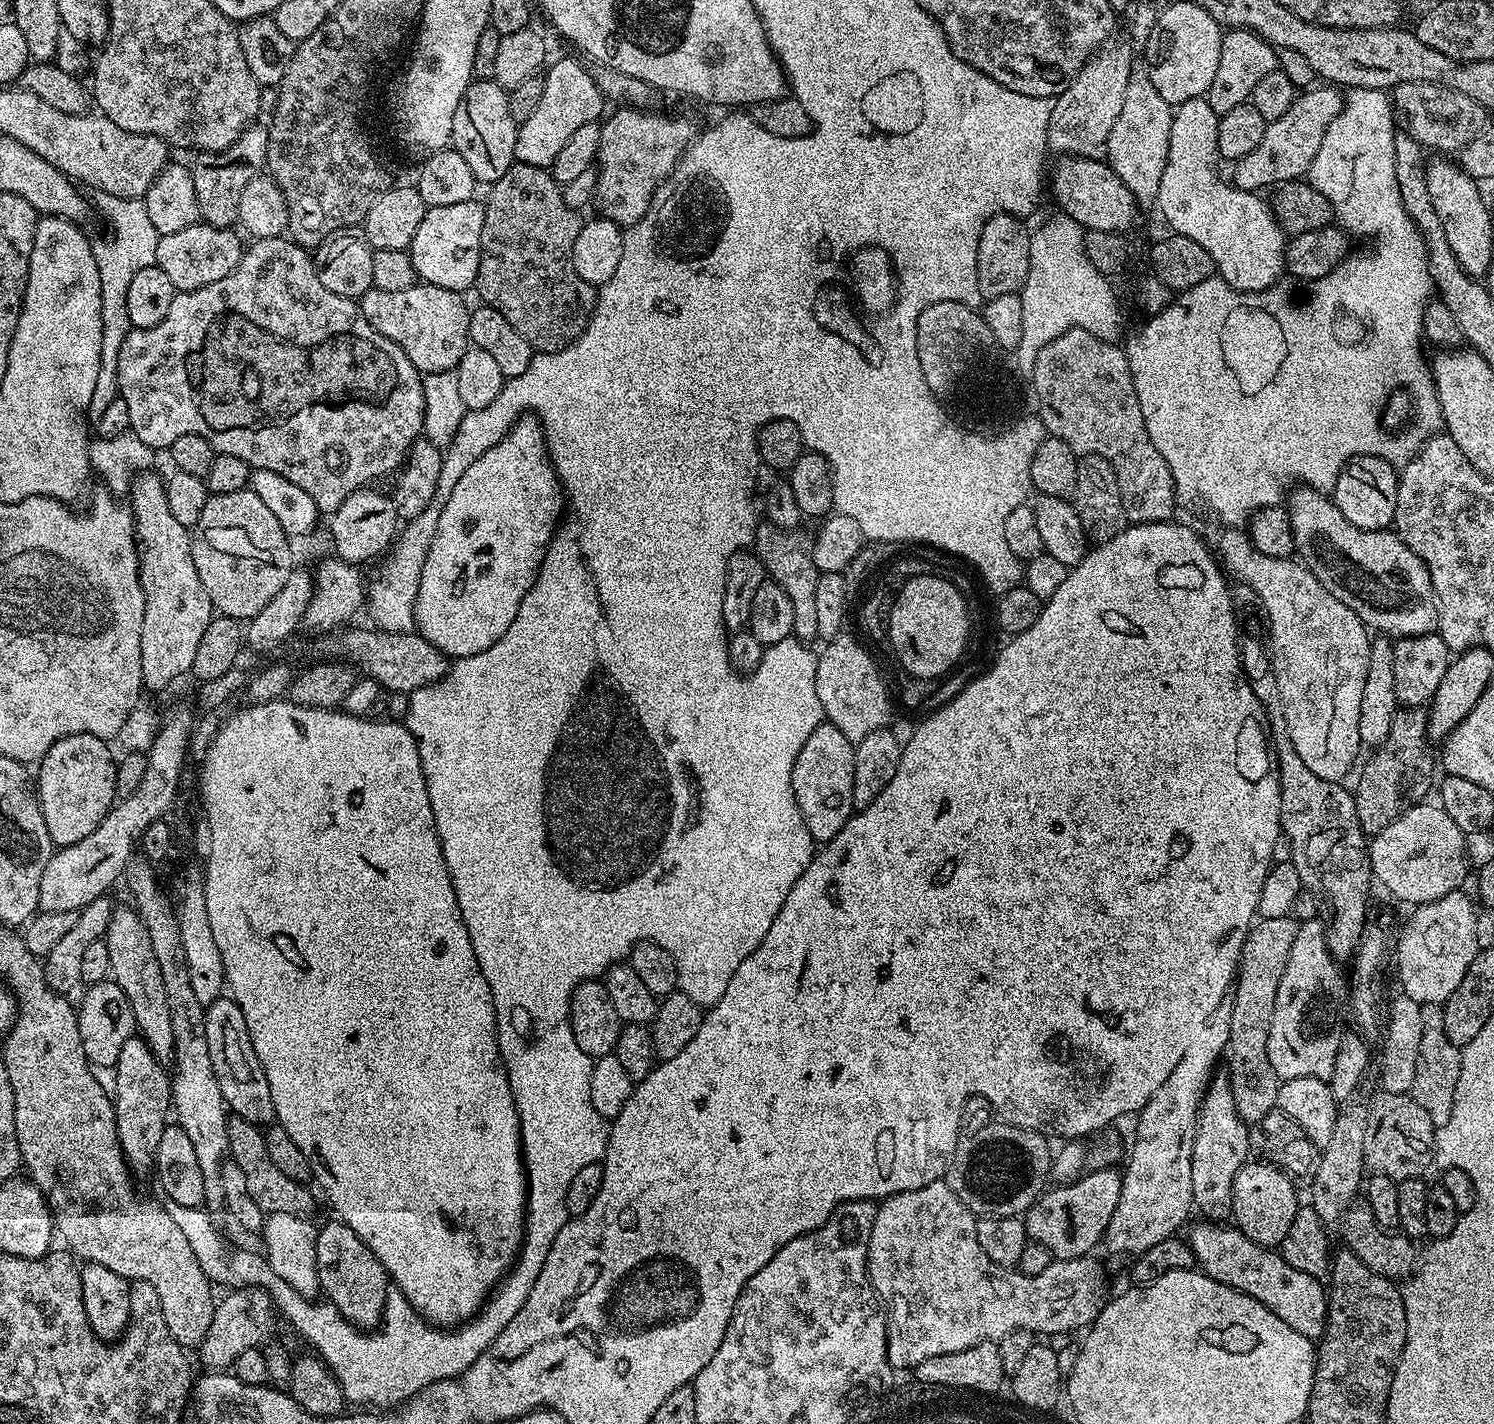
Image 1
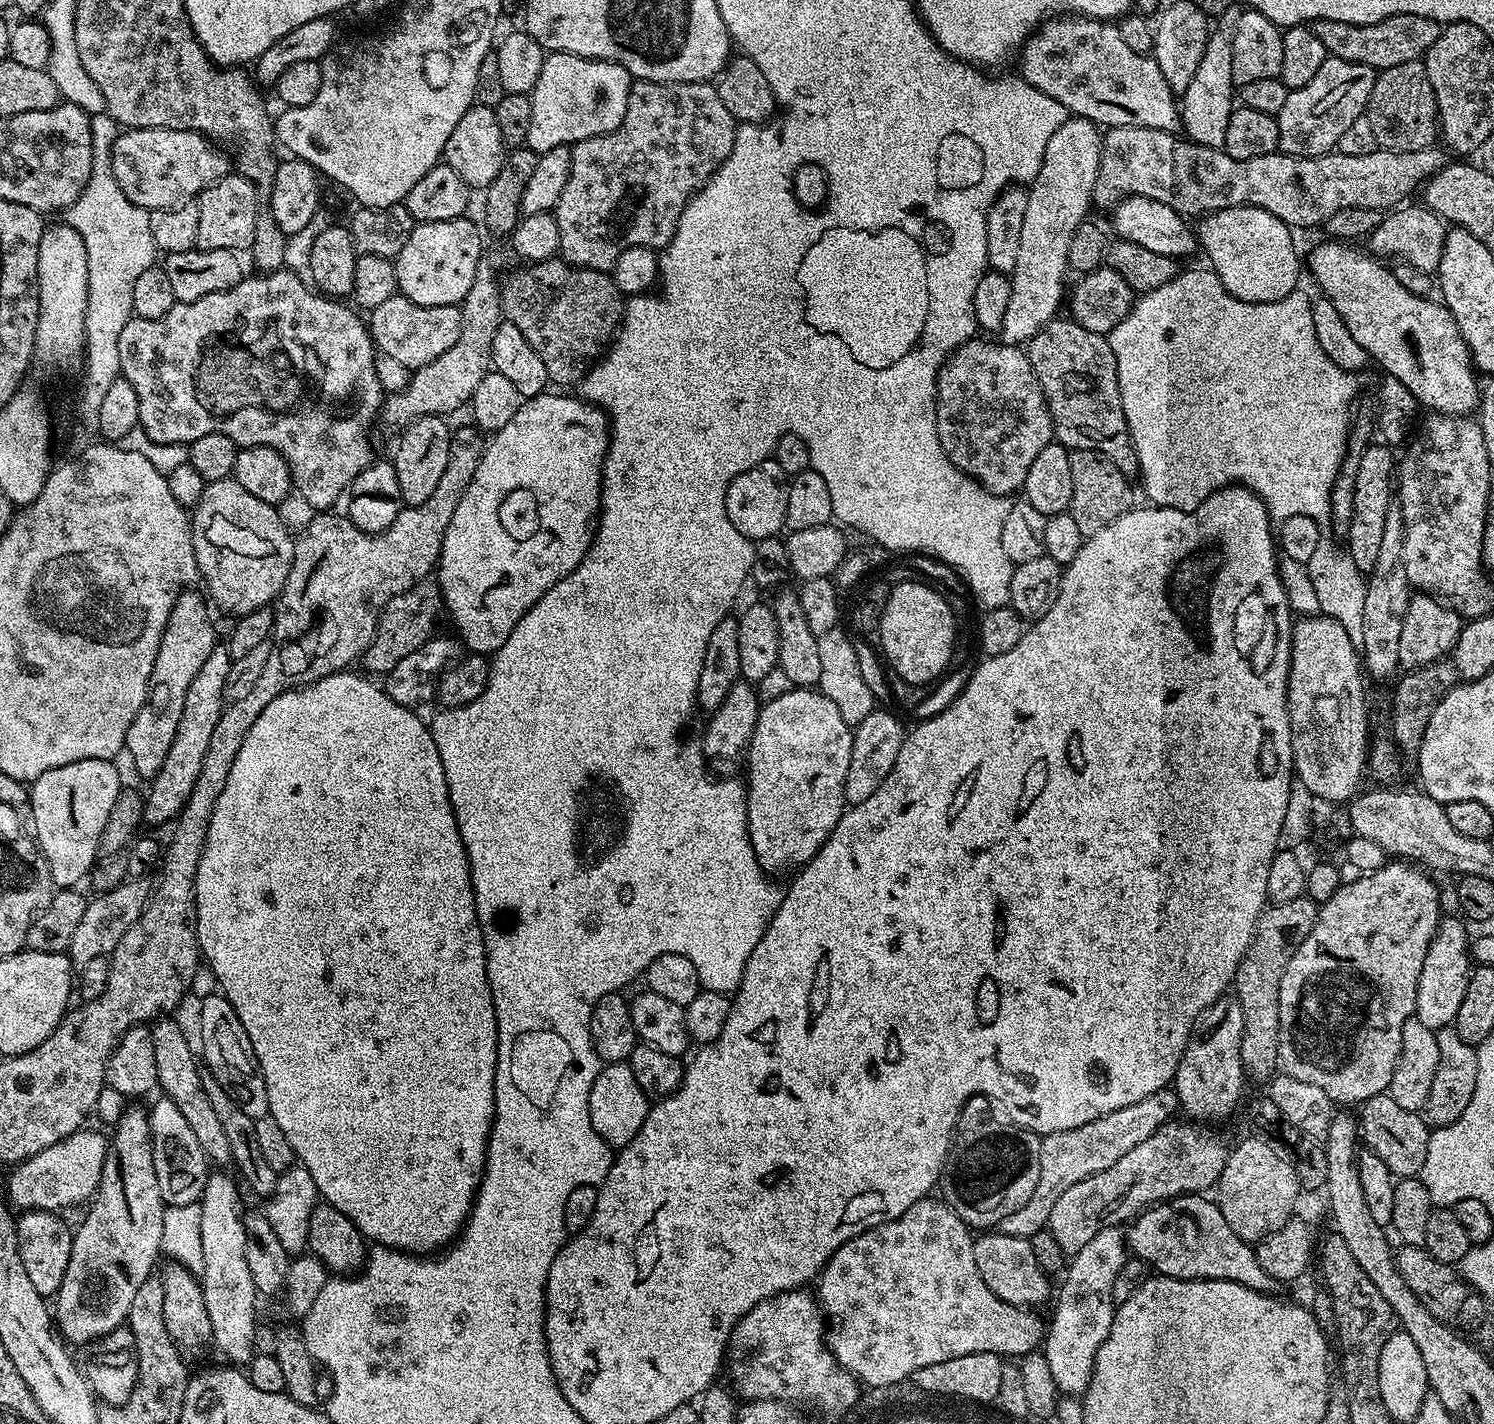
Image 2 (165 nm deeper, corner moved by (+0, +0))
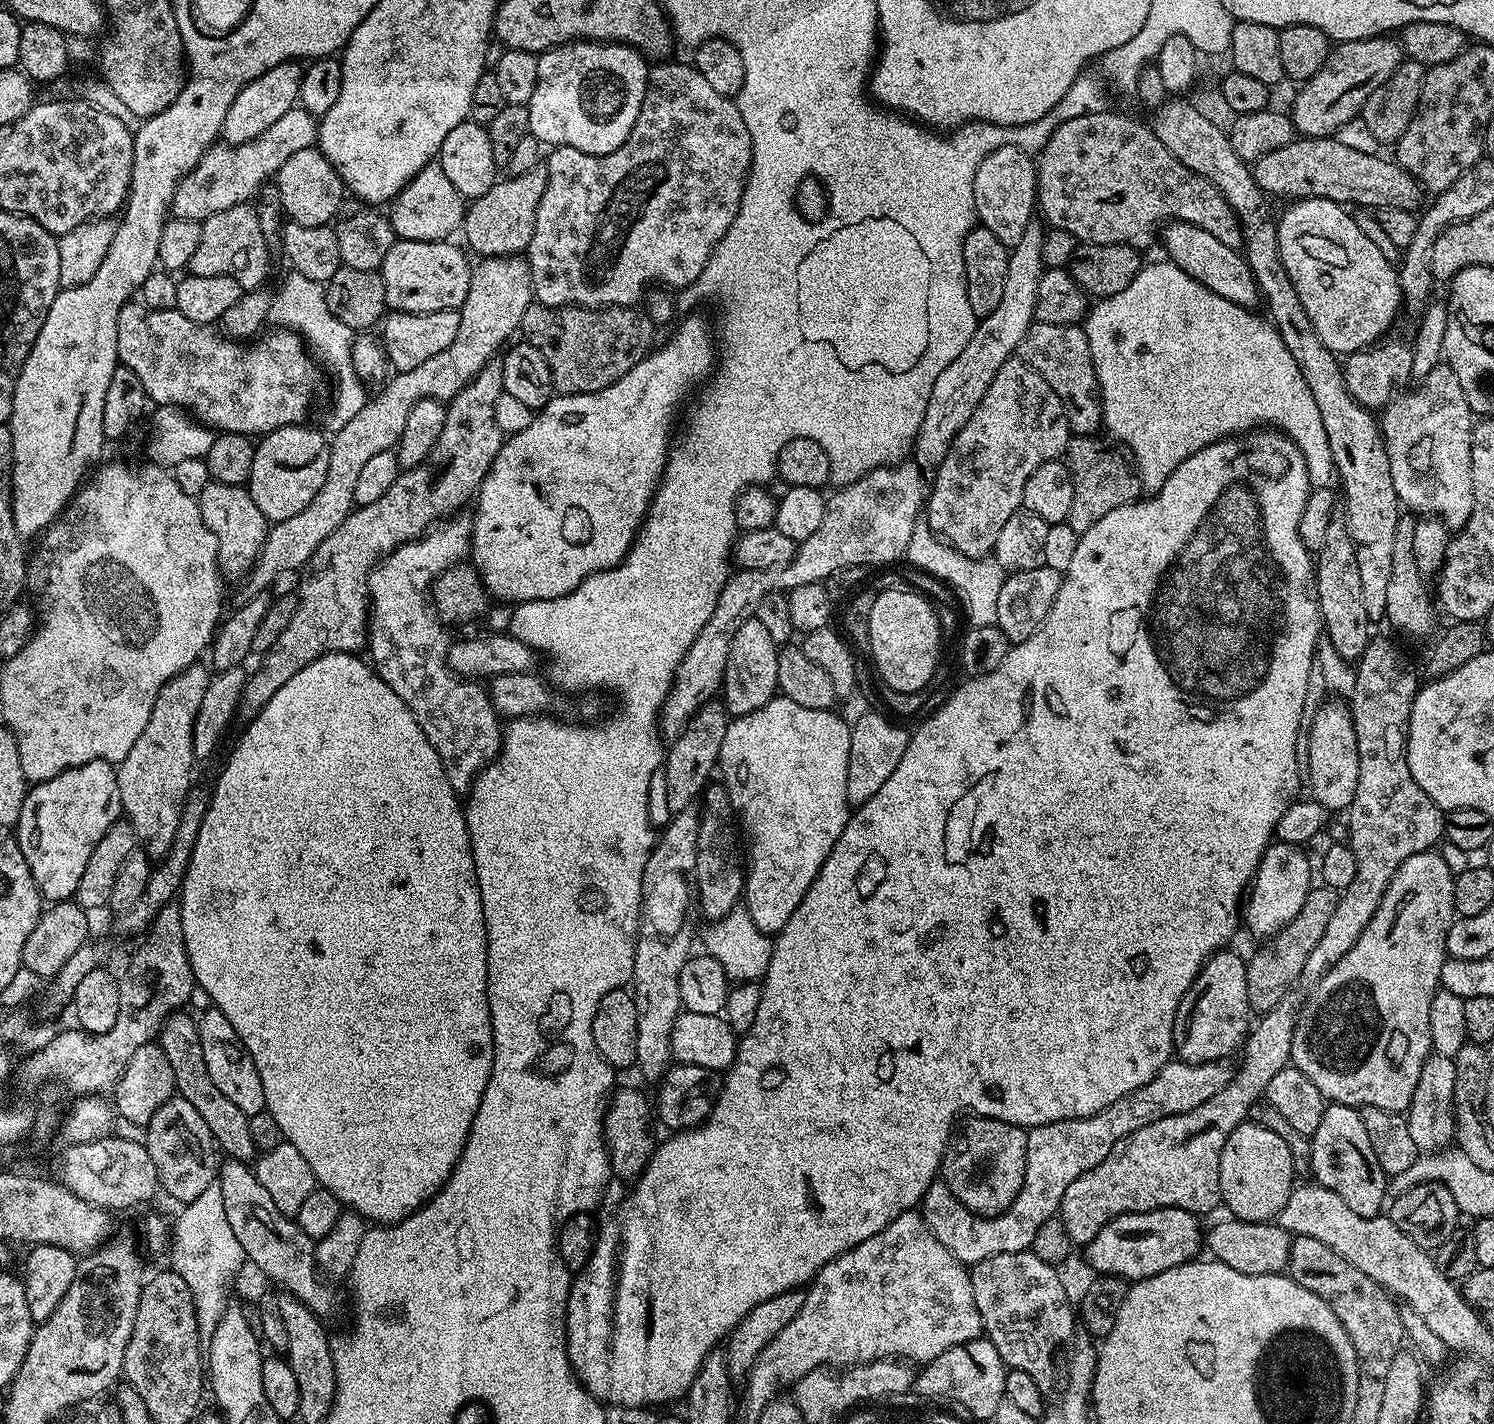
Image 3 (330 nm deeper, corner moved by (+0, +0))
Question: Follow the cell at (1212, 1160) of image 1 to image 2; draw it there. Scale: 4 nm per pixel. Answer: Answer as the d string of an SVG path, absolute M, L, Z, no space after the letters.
M1225 994L1219 996L1214 1003L1210 1006L1206 1006L1206 1010L1202 1010L1202 1014L1198 1014L1198 1018L1194 1022L1192 1032L1188 1035L1188 1041L1186 1042L1186 1050L1182 1054L1182 1058L1178 1062L1178 1070L1176 1071L1176 1078L1174 1081L1174 1091L1176 1097L1180 1099L1180 1108L1183 1115L1192 1122L1204 1122L1200 1120L1224 1120L1232 1111L1236 1108L1236 1103L1240 1100L1240 1095L1244 1092L1244 1084L1246 1085L1246 1077L1244 1075L1244 1067L1242 1066L1242 1006L1238 1002L1238 998L1235 994Z

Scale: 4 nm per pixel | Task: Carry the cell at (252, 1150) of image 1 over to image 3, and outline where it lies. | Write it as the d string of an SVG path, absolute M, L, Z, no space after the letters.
M188 1010L172 1012L160 1027L158 1043L174 1069L179 1099L190 1102L190 1106L202 1114L202 1122L206 1122L212 1131L213 1141L218 1145L219 1151L233 1160L255 1161L258 1153L254 1138L250 1138L249 1116L242 1114L242 1110L238 1110L238 1106L234 1106L234 1102L230 1102L230 1098L226 1098L226 1094L214 1086L214 1078L210 1078L210 1070L206 1070L206 1058L202 1058L202 1038L198 1038L197 1017L191 1016Z

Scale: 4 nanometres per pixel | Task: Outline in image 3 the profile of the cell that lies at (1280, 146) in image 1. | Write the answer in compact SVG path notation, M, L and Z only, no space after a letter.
M1391 35L1371 36L1365 40L1346 40L1337 43L1326 58L1326 66L1314 74L1314 78L1303 81L1296 101L1290 107L1292 125L1301 137L1336 136L1346 122L1357 119L1364 111L1366 98L1390 78L1394 70L1405 59L1399 39Z

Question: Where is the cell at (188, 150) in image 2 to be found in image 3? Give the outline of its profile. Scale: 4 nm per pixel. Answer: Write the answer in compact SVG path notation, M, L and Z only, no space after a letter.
M302 107L291 108L270 130L266 130L258 138L245 144L229 144L217 142L208 149L208 153L200 159L180 180L172 199L170 209L172 216L190 218L203 222L218 210L230 210L230 206L249 203L265 184L275 177L276 171L298 150L313 147L318 140L318 120Z

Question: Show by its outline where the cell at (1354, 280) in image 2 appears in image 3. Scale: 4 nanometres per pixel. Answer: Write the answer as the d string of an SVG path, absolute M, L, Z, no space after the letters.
M1317 196L1300 198L1289 204L1292 205L1278 216L1278 250L1282 254L1282 266L1286 266L1290 282L1294 282L1294 290L1298 290L1302 306L1306 306L1306 314L1310 314L1310 322L1314 322L1318 338L1322 338L1330 351L1347 354L1358 352L1387 337L1388 327L1395 322L1396 315L1402 312L1397 269L1389 260L1382 258L1382 250L1378 250L1378 246L1374 246L1374 242L1370 242L1362 230L1358 230L1356 217L1347 207Z

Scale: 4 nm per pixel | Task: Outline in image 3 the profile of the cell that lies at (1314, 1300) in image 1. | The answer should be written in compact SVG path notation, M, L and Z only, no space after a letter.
M1155 1208L1149 1212L1123 1212L1118 1218L1106 1222L1092 1241L1086 1245L1088 1264L1093 1273L1101 1276L1119 1276L1125 1282L1145 1280L1154 1274L1162 1274L1162 1270L1170 1270L1174 1266L1189 1264L1202 1252L1202 1228L1193 1213L1181 1208Z

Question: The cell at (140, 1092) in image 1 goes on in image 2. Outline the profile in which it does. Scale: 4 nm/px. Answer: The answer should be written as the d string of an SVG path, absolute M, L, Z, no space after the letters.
M128 1108L121 1114L120 1121L117 1122L112 1136L110 1132L110 1143L108 1145L108 1153L104 1159L104 1169L102 1170L100 1184L96 1187L96 1195L92 1197L90 1203L87 1205L88 1213L85 1214L84 1221L78 1226L75 1225L72 1233L72 1245L70 1246L70 1262L66 1266L66 1278L62 1278L62 1286L56 1291L54 1297L54 1320L58 1325L59 1335L69 1345L91 1345L93 1340L101 1340L103 1336L115 1332L117 1328L121 1327L127 1321L130 1302L134 1302L134 1294L138 1294L138 1286L142 1286L142 1282L150 1279L153 1275L152 1267L155 1266L156 1259L162 1256L160 1244L162 1242L163 1212L165 1207L162 1194L158 1190L158 1174L154 1174L154 1154L152 1153L152 1135L150 1134L148 1112L145 1109Z

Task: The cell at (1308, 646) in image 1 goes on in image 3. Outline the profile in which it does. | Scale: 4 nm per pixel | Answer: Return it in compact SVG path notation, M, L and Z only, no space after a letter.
M1336 698L1330 700L1320 706L1312 724L1306 728L1310 762L1306 784L1312 788L1311 795L1323 808L1343 813L1351 808L1358 790L1358 738L1354 734L1349 705Z

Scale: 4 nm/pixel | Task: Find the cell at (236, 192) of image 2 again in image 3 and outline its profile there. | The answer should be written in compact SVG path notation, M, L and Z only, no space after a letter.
M251 203L230 206L230 210L218 210L218 214L203 220L200 229L202 239L187 266L191 275L229 276L238 281L244 290L260 290L265 287L264 279L272 268L273 253L266 238L262 238L262 226L258 226L258 214Z

